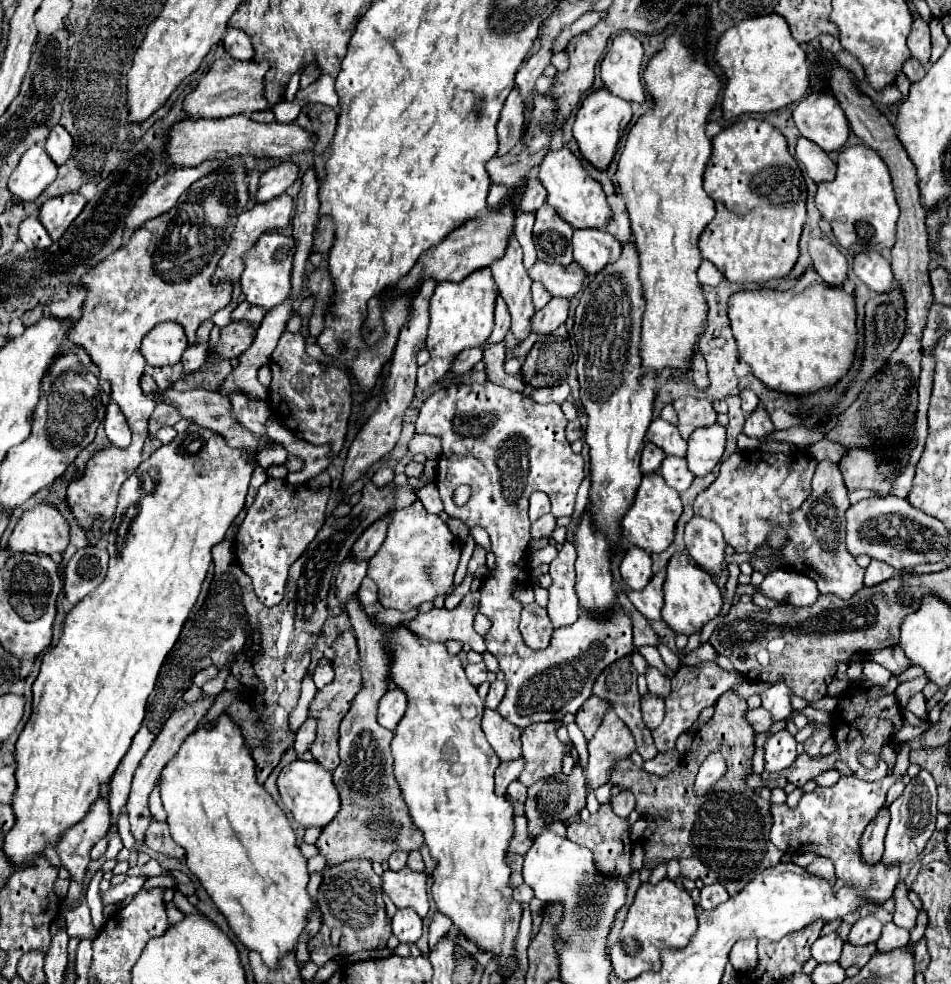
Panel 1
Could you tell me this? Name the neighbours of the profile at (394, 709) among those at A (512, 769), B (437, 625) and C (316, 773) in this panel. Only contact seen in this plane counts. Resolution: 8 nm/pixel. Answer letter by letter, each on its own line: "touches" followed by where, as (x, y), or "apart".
A: apart
B: apart
C: apart

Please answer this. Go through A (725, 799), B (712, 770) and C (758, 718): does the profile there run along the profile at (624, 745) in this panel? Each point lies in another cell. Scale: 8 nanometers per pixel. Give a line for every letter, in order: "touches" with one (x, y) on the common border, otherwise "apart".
A: touches (612, 766)
B: apart
C: apart

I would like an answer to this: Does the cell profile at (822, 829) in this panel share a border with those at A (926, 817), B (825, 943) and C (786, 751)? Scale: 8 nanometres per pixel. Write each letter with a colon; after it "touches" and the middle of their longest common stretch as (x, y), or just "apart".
A: touches (887, 866)
B: apart
C: apart

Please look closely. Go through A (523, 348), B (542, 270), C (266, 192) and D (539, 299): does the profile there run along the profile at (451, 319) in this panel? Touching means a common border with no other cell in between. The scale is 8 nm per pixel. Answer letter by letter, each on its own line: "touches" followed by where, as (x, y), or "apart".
A: apart
B: apart
C: apart
D: apart

